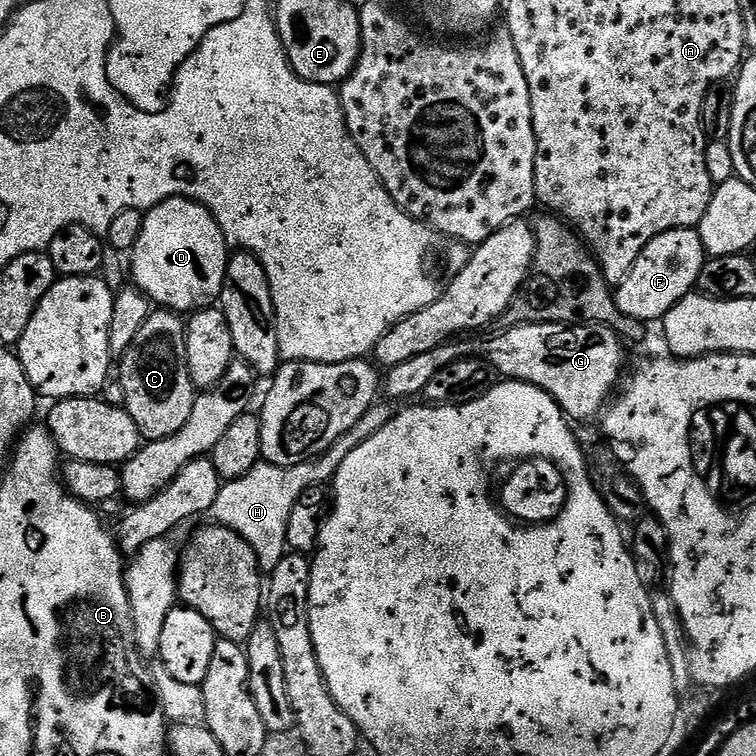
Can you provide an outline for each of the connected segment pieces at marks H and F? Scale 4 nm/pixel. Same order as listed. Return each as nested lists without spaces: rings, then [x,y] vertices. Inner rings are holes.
[[[392,402],[372,404],[370,410],[366,410],[366,414],[355,426],[346,430],[346,434],[342,434],[342,438],[338,438],[338,442],[334,442],[334,446],[326,449],[322,456],[310,458],[305,464],[293,468],[279,468],[261,462],[254,466],[254,470],[250,470],[250,474],[221,483],[218,498],[214,498],[211,519],[239,534],[254,550],[260,563],[261,573],[270,574],[274,566],[278,566],[278,562],[282,562],[282,558],[289,551],[286,526],[290,522],[290,514],[294,506],[301,503],[303,496],[300,495],[315,484],[324,484],[327,480],[329,483],[342,466],[342,462],[346,462],[346,454],[350,454],[350,450],[358,450],[362,442],[374,438],[374,434],[378,434],[378,430],[382,430],[386,422],[396,417],[397,411],[397,405]]]
[[[675,228],[666,234],[658,234],[658,238],[638,254],[638,262],[634,262],[630,274],[615,289],[618,310],[635,320],[659,321],[681,298],[696,288],[696,279],[705,259],[702,238],[696,228]]]

